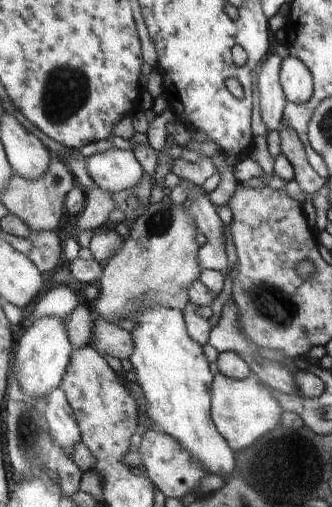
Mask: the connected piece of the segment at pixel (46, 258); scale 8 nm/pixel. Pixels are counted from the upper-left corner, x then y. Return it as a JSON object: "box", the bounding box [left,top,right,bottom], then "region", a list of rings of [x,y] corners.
{"box":[28,231,64,273],"region":[[[40,231],[35,240],[35,247],[28,255],[40,268],[42,272],[51,273],[55,271],[64,259],[63,239],[55,231]]]}

